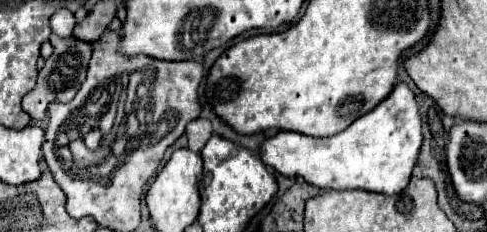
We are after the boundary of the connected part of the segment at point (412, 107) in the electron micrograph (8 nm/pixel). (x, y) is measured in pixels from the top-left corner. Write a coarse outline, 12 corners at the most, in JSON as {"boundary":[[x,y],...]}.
{"boundary":[[405,82],[343,132],[279,130],[259,158],[317,188],[397,194],[421,114]]}

